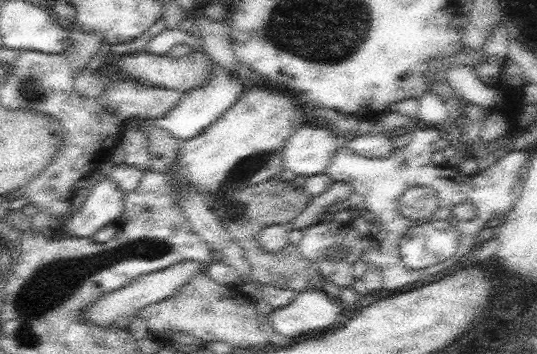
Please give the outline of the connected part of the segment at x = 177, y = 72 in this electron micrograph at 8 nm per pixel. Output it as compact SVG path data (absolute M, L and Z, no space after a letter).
M196 36L194 40L194 46L190 54L183 58L169 58L167 55L153 55L141 51L137 55L129 55L129 57L123 57L115 63L115 69L119 73L128 75L131 79L136 79L137 82L149 81L151 85L157 87L166 87L169 89L176 89L177 91L191 91L191 89L199 87L204 84L209 78L211 73L211 66L214 64L213 61L207 58L207 53L201 49L200 36Z

